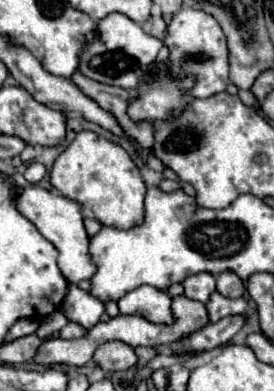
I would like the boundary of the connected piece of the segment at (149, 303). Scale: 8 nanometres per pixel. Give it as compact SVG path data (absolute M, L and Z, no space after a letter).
M141 285L117 301L123 315L139 315L157 325L173 325L177 321L171 311L171 303L173 299L165 291L151 285Z

